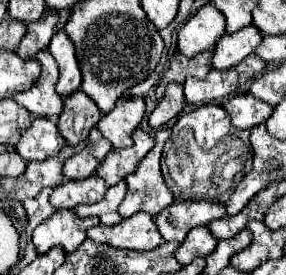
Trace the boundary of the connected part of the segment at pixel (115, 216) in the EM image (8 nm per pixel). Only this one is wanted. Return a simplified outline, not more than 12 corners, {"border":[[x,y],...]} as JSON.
{"border":[[119,181],[95,205],[79,205],[79,217],[99,217],[103,225],[119,225],[117,207],[127,193]]}

